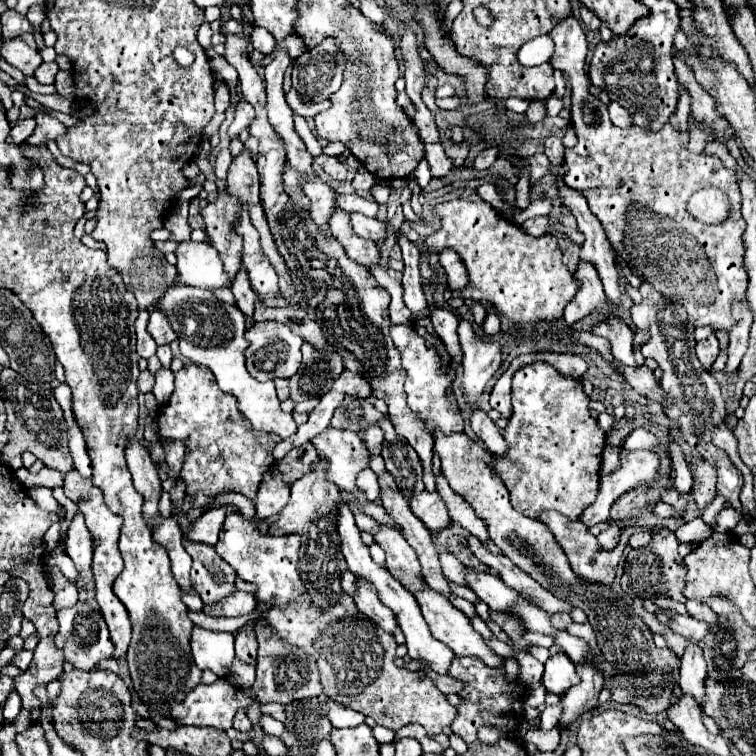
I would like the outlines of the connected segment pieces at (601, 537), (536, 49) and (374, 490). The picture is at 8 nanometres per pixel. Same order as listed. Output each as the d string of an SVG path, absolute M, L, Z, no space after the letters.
M610 526L608 530L604 530L604 532L600 532L598 534L598 544L600 544L600 548L602 550L612 550L612 548L616 548L616 544L618 544L618 538L620 538L620 528L618 526Z
M548 34L536 36L518 50L518 62L522 66L540 66L550 60L552 50L554 50L554 42Z
M370 468L364 470L364 474L360 474L360 478L358 478L358 484L368 494L370 502L374 502L376 496L378 496L378 478L376 478L376 474Z

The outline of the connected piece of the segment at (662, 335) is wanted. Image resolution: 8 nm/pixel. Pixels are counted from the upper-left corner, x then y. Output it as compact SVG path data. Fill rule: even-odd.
M646 282L640 288L642 304L632 306L632 320L636 328L642 328L648 332L648 342L642 346L644 358L654 358L658 366L662 368L664 376L660 380L662 390L666 392L668 406L664 408L664 414L680 424L680 432L684 440L700 452L704 460L708 460L716 470L716 492L726 496L730 506L736 510L742 510L740 506L740 488L742 488L742 474L736 470L736 466L730 462L726 452L712 444L712 432L726 422L726 410L724 410L724 398L718 382L710 372L706 372L700 364L700 360L694 354L694 332L688 330L688 316L684 314L684 308L676 306L672 298L664 298L660 292L652 290L652 286L646 286Z

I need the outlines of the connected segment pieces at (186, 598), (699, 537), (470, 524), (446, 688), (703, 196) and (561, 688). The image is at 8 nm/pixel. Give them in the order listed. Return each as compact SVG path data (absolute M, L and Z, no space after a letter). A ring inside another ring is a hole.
M195 590L189 593L183 592L182 600L186 604L186 606L188 606L188 609L195 612L202 611L203 603L199 594Z
M702 517L687 522L675 531L679 543L688 542L699 544L712 535L711 528L704 523Z
M440 474L436 478L436 490L442 494L442 498L446 500L448 504L448 512L452 516L452 522L458 522L458 524L464 524L464 528L468 532L472 532L478 540L488 540L488 530L484 526L484 522L480 522L480 518L474 514L472 506L462 498L458 496L456 492L452 492L452 488L448 486L448 482L444 482L444 476Z
M438 676L436 686L438 686L444 694L454 694L454 692L458 694L458 692L462 692L464 682L460 682L460 680L452 680L450 676Z
M704 188L688 200L688 210L694 218L708 224L716 224L728 216L730 202L728 202L728 196L722 194L720 190Z
M564 654L550 656L544 666L546 668L544 668L542 682L544 682L546 690L552 694L562 696L568 688L572 688L580 682L576 668L572 666L572 662L568 662L568 658L564 658Z

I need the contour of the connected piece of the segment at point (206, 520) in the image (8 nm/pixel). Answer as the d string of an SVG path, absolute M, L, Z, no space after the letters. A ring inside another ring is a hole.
M224 504L220 508L210 508L204 510L204 514L196 520L196 524L190 528L190 540L198 540L198 542L206 542L206 544L216 544L218 542L218 534L222 530L222 524L226 520L228 514L238 514L238 506L234 504Z

